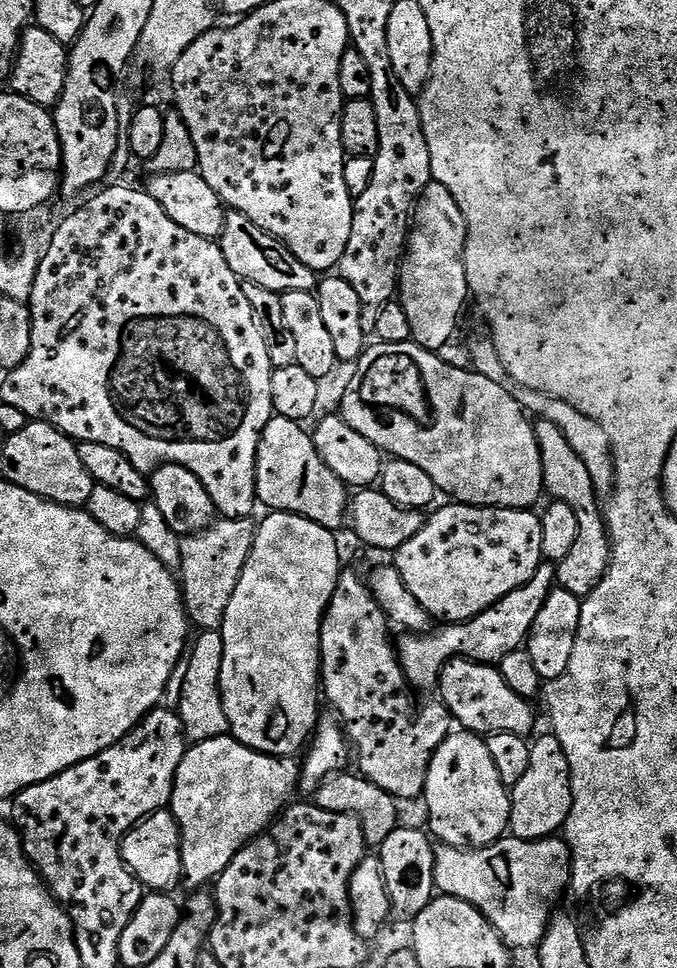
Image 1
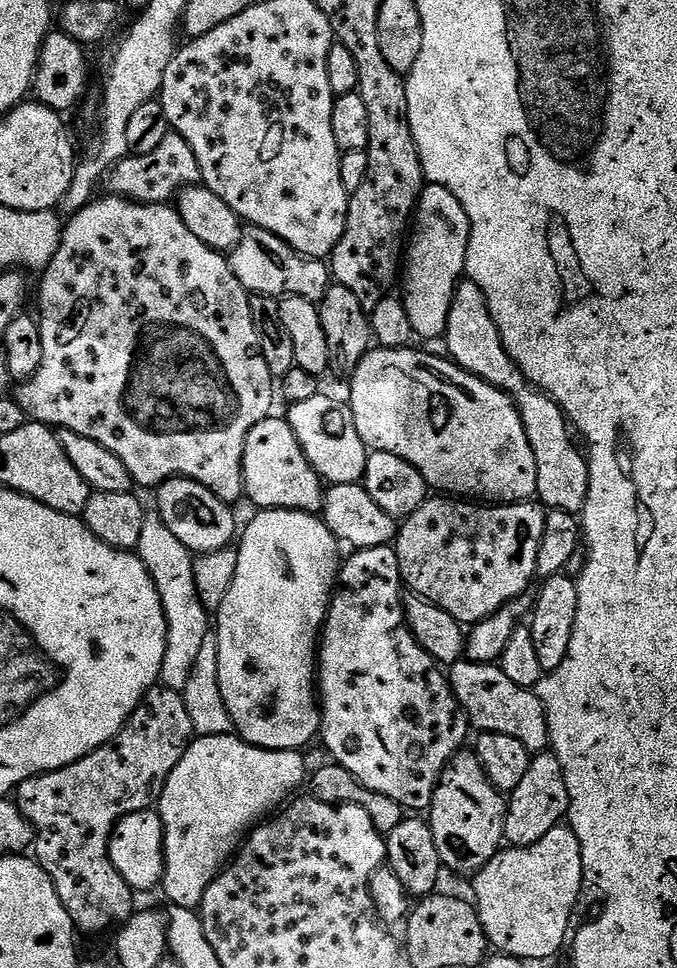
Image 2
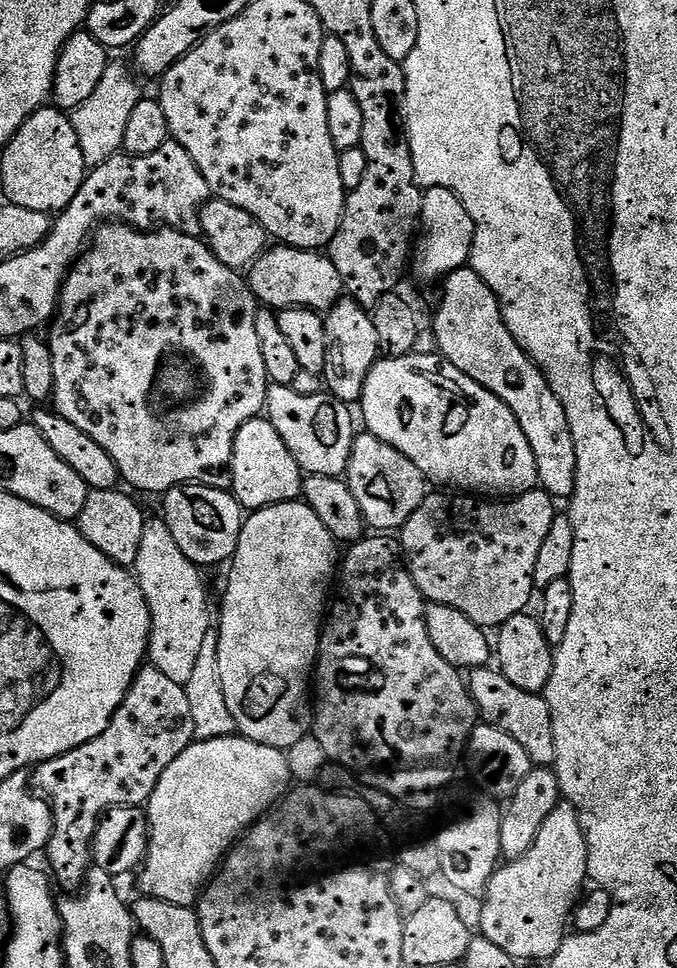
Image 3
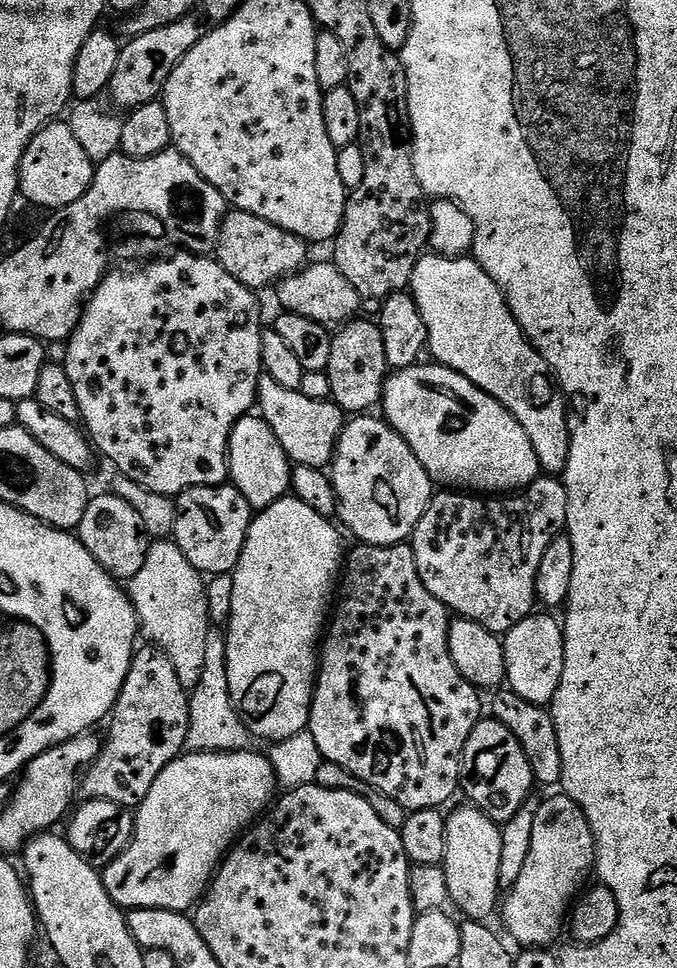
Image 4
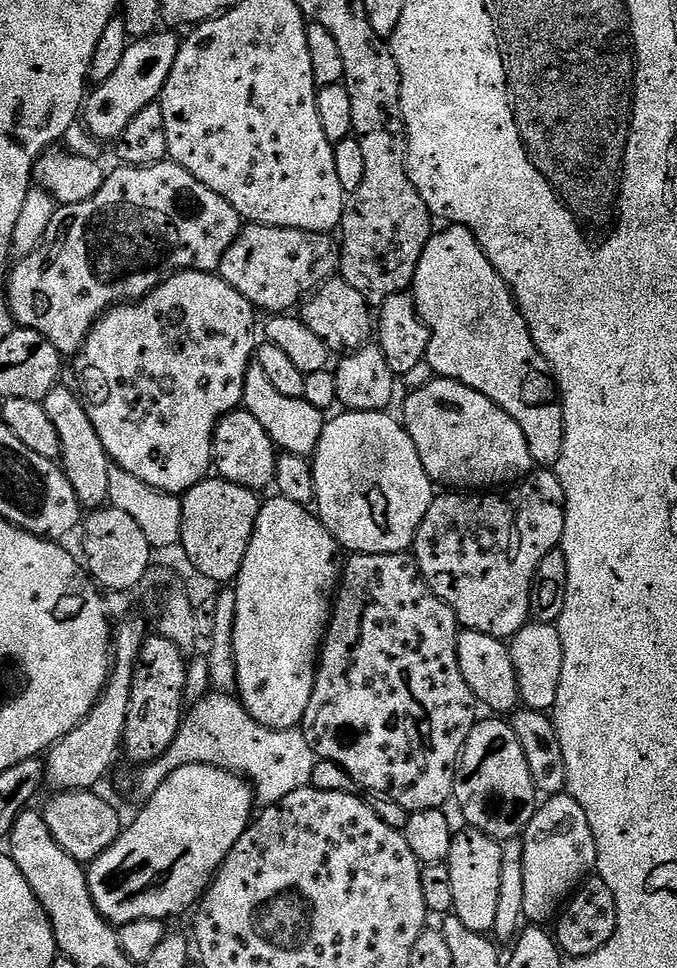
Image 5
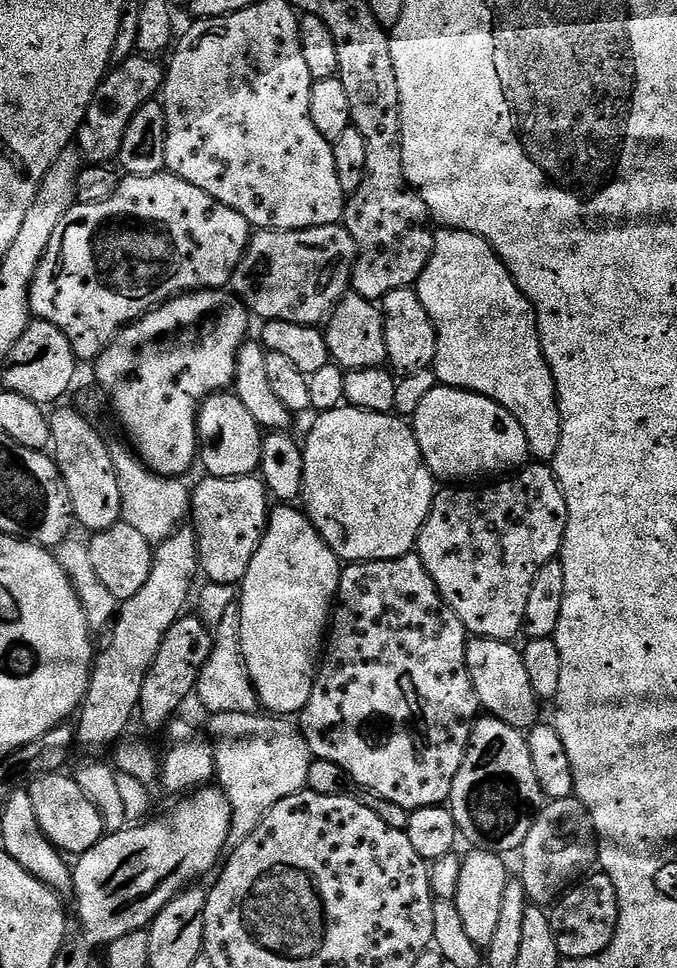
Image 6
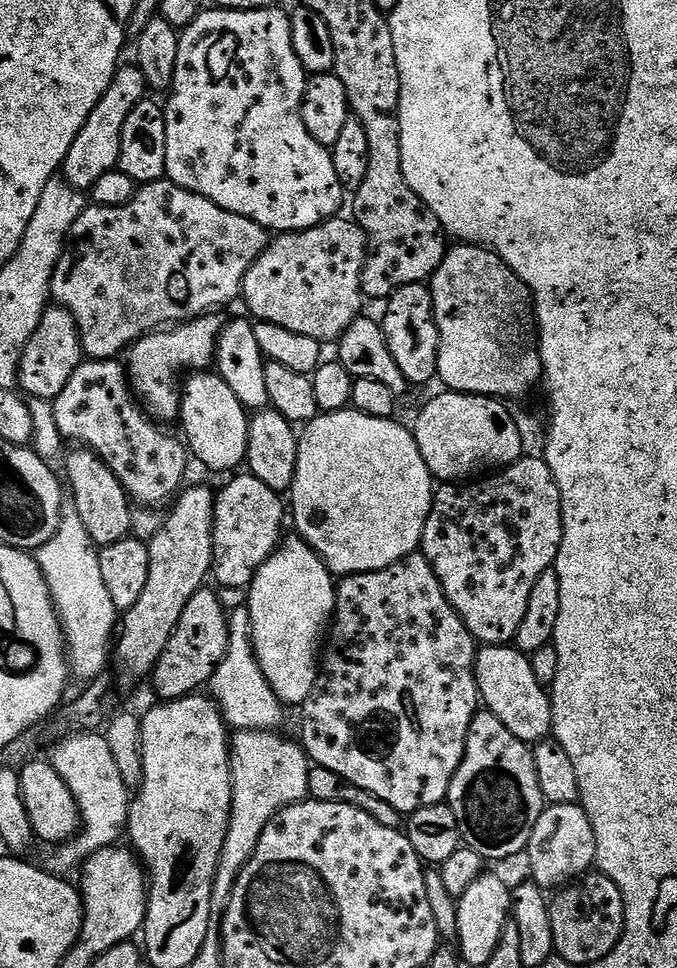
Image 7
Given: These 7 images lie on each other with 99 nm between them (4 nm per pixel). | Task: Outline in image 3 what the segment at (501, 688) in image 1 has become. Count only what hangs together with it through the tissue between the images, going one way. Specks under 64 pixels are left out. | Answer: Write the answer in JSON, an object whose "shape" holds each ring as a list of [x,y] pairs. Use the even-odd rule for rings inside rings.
{"shape":[[[492,666],[471,669],[466,683],[468,693],[472,695],[472,700],[476,704],[479,719],[483,723],[510,734],[510,738],[514,738],[518,746],[522,746],[522,750],[530,754],[533,765],[555,765],[554,722],[550,718],[550,706],[545,702],[543,695],[518,690],[518,686],[510,682],[510,678],[506,678]]]}

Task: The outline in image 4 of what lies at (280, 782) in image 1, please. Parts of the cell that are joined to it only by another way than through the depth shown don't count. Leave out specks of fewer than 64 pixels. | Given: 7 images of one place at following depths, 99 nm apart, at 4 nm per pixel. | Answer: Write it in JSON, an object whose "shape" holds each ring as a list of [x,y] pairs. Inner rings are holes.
{"shape":[[[252,751],[193,752],[191,754],[181,754],[177,760],[170,762],[166,766],[166,770],[162,770],[162,774],[158,774],[154,786],[150,786],[150,794],[146,794],[144,801],[135,809],[131,844],[124,849],[123,854],[111,860],[109,864],[105,864],[102,869],[106,894],[110,896],[119,908],[125,910],[133,908],[157,908],[158,910],[187,913],[189,910],[195,909],[196,905],[204,899],[204,894],[208,891],[212,877],[216,875],[216,870],[220,867],[224,857],[228,855],[230,849],[240,839],[245,829],[273,803],[274,797],[277,795],[276,788],[278,789],[278,781],[276,779],[276,772],[272,768],[271,759],[267,755],[259,756],[258,753]]]}

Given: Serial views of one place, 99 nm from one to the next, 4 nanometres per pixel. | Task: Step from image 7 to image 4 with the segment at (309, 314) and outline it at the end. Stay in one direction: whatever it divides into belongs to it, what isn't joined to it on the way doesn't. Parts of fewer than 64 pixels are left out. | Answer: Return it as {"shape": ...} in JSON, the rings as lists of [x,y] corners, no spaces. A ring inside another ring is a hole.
{"shape":[[[232,210],[224,217],[224,224],[220,227],[220,240],[216,243],[214,256],[231,276],[238,278],[238,282],[247,288],[261,290],[271,289],[285,276],[295,276],[309,263],[308,248],[302,238],[284,232],[254,214]]]}

